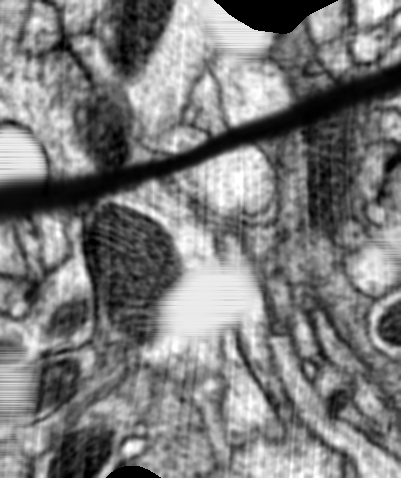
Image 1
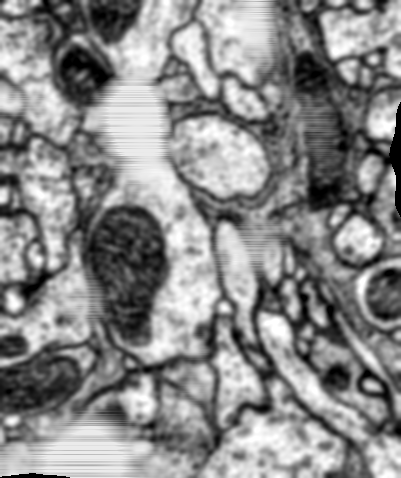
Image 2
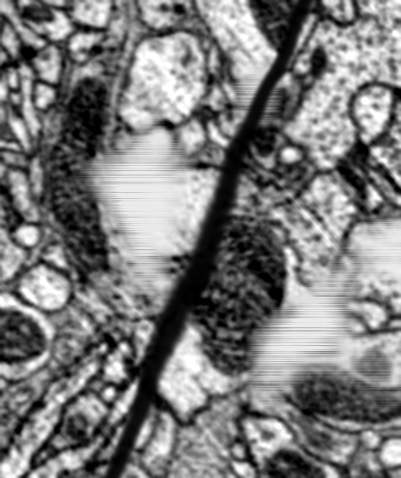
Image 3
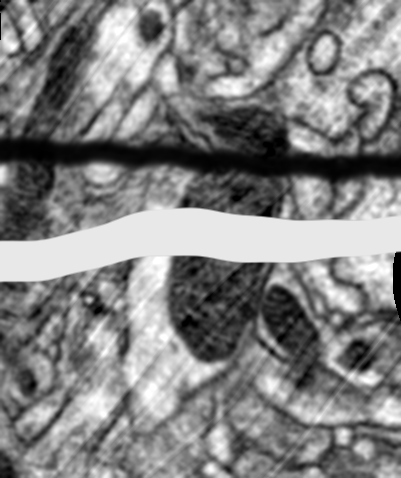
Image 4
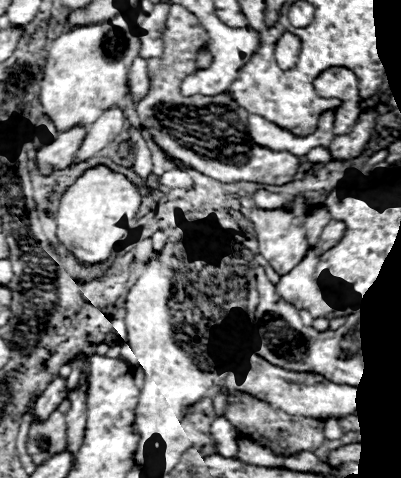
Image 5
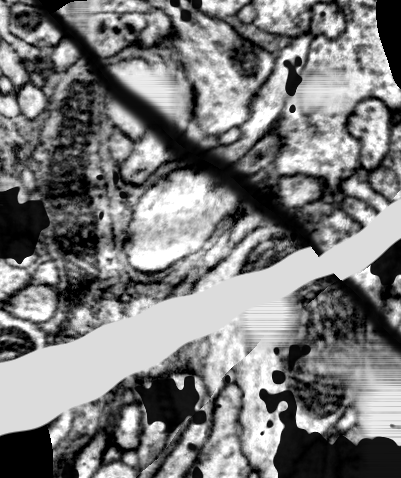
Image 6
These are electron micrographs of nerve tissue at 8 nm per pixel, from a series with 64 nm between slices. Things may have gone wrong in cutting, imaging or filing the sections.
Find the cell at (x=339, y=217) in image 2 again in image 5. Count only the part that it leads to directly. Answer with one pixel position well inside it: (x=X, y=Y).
(x=0, y=271)

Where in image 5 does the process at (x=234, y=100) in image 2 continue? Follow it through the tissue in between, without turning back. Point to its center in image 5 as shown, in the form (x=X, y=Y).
(x=59, y=154)

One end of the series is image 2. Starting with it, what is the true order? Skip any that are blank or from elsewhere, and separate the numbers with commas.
2, 1, 3, 6, 4, 5

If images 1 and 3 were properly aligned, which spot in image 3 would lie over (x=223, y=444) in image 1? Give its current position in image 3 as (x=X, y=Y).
(x=158, y=449)

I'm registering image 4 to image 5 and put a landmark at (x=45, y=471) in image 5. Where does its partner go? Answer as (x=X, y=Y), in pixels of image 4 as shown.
(x=28, y=418)

